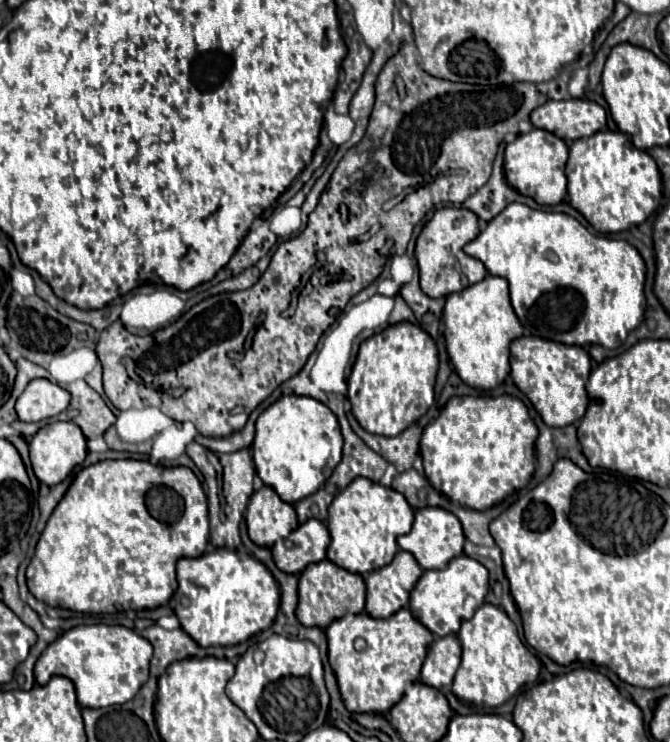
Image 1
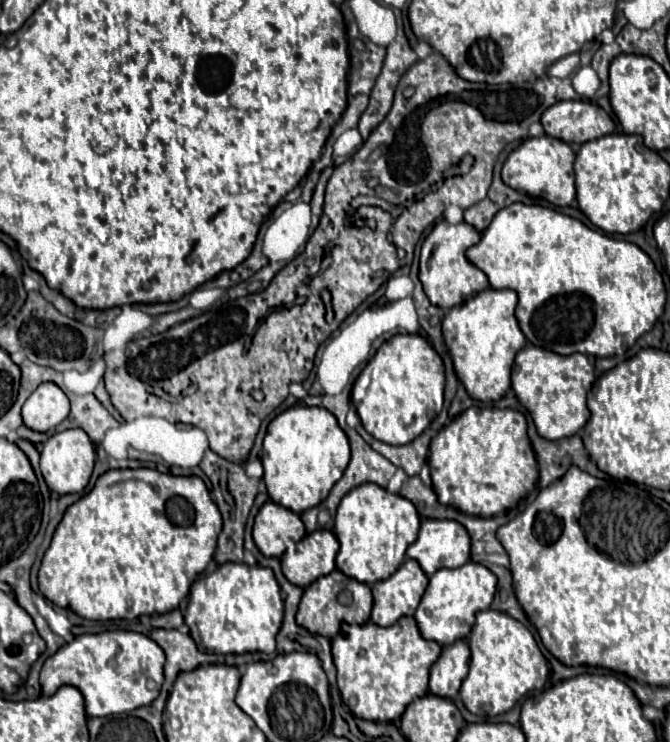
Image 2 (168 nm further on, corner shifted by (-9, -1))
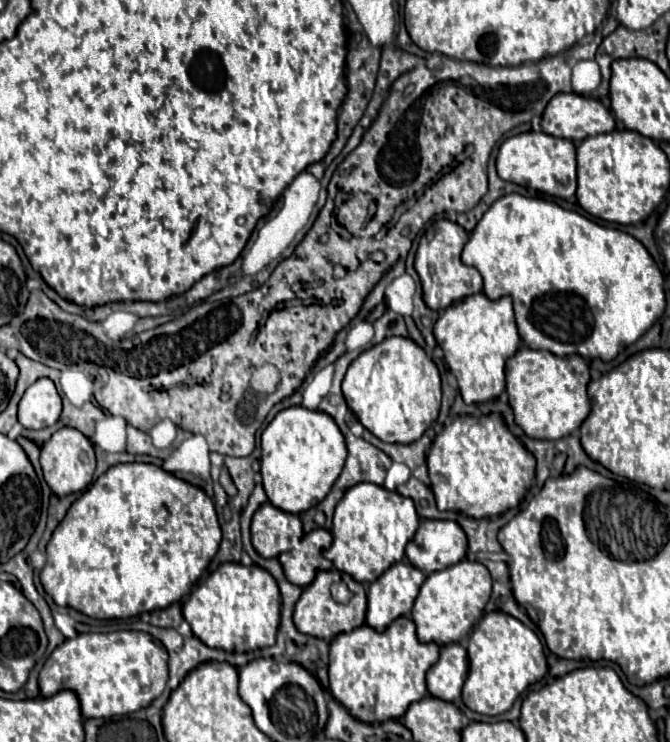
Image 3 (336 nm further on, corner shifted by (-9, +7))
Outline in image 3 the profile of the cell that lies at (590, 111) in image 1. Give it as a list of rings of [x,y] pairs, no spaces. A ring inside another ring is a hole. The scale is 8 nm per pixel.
[[[558,93],[556,97],[552,97],[552,101],[548,103],[548,107],[542,115],[544,133],[562,137],[562,139],[570,139],[570,141],[582,141],[590,135],[610,133],[610,131],[614,131],[614,127],[616,127],[614,115],[600,101],[584,97],[584,95],[576,95],[576,93]]]

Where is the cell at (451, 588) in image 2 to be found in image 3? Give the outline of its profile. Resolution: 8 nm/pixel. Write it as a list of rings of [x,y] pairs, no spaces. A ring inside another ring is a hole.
[[[468,559],[446,567],[442,571],[434,571],[426,577],[416,603],[412,607],[412,621],[416,623],[416,635],[422,643],[462,643],[472,633],[472,627],[482,619],[484,607],[492,593],[492,579],[484,565],[472,563]]]

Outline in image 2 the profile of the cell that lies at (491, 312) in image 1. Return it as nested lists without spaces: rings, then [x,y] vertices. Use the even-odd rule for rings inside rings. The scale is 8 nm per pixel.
[[[488,287],[472,299],[452,307],[442,321],[444,341],[452,353],[456,375],[472,399],[486,403],[498,401],[510,389],[514,357],[526,345],[526,337],[514,315],[516,303],[516,291]]]

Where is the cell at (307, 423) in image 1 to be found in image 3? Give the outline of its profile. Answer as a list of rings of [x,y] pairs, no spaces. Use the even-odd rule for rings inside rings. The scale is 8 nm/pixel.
[[[288,407],[280,411],[262,433],[260,473],[268,501],[286,511],[300,515],[316,507],[332,489],[344,469],[346,443],[334,419],[322,411]]]

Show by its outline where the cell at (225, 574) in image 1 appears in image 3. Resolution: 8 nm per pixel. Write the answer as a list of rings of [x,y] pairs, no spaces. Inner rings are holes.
[[[224,563],[220,565],[202,585],[194,587],[188,601],[182,605],[182,615],[192,627],[192,633],[206,643],[208,647],[224,649],[230,653],[246,653],[262,647],[270,647],[276,641],[276,631],[280,623],[280,593],[274,577],[266,569],[252,565],[244,567],[242,563]]]

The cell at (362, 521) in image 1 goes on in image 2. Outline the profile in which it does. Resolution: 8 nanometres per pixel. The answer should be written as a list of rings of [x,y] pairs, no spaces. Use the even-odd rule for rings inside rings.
[[[364,483],[342,497],[336,513],[334,533],[340,541],[336,567],[356,581],[374,583],[390,577],[406,559],[406,547],[418,537],[420,515],[414,503],[402,495],[390,493],[374,483]]]

